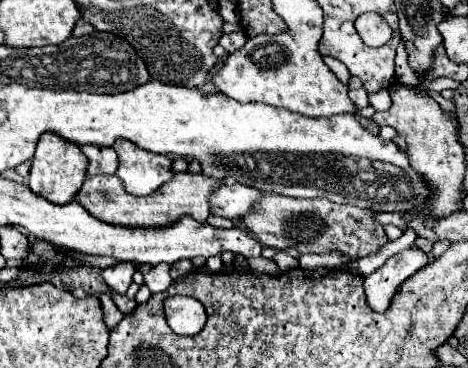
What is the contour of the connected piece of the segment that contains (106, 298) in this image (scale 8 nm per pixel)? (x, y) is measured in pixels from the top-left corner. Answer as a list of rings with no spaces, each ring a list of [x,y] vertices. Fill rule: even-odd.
[[[103,294],[103,296],[101,296],[101,308],[103,308],[105,326],[107,326],[109,330],[113,330],[113,328],[119,324],[119,320],[123,318],[123,314],[115,308],[115,302],[113,302],[113,298],[111,298],[109,294]]]

